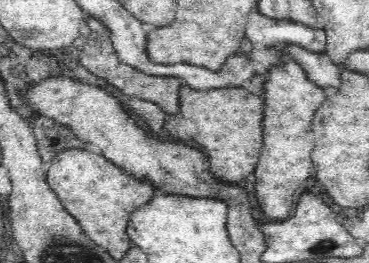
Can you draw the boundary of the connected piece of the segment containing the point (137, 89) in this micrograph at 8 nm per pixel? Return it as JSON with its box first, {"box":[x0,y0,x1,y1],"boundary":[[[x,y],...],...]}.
{"box":[79,17,183,116],"boundary":[[[93,17],[86,20],[90,27],[90,34],[84,41],[84,48],[81,49],[79,57],[80,64],[92,74],[106,79],[106,82],[122,90],[124,95],[138,99],[154,102],[168,113],[169,116],[176,116],[180,110],[179,90],[183,85],[176,77],[150,76],[141,70],[122,62],[115,53],[114,45],[111,42],[110,29],[99,20]]]}

